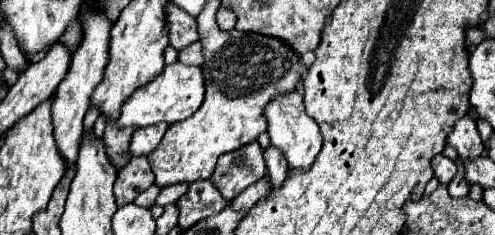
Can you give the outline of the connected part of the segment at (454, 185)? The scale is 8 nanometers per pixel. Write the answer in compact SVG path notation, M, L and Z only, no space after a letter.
M455 160L457 165L457 173L455 177L447 185L448 192L453 198L461 198L468 195L469 185L464 180L464 165L461 160Z

